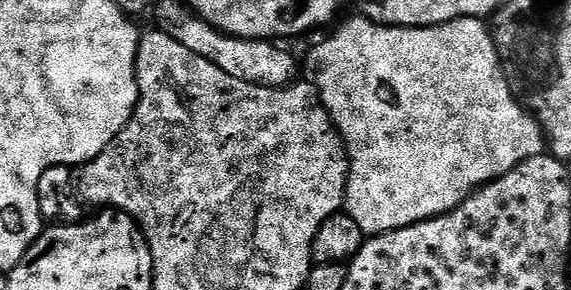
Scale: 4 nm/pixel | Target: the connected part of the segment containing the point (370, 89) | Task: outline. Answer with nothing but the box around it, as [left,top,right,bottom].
[305,16,545,237]

